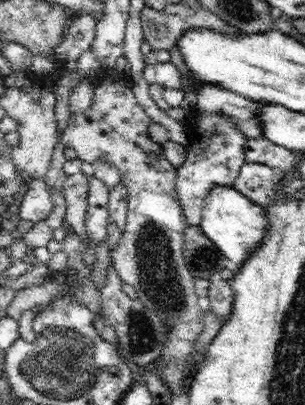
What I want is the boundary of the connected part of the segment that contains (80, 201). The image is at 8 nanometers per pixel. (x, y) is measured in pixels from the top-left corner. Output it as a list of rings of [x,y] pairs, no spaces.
[[[82,171],[68,175],[61,190],[66,202],[65,224],[68,224],[82,239],[87,238],[85,214],[87,214],[89,178],[91,175],[87,176]]]

